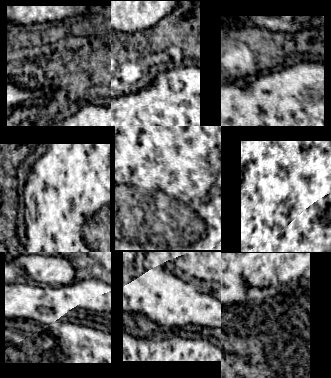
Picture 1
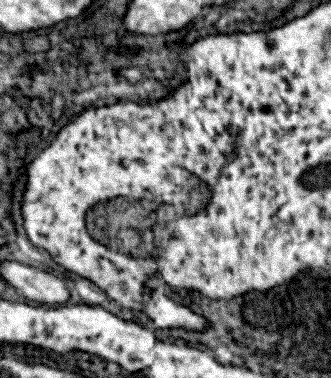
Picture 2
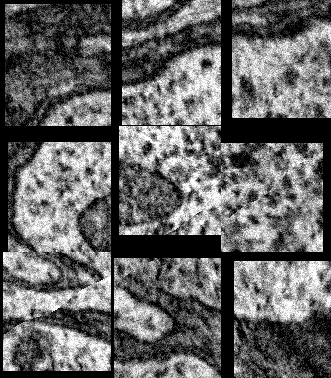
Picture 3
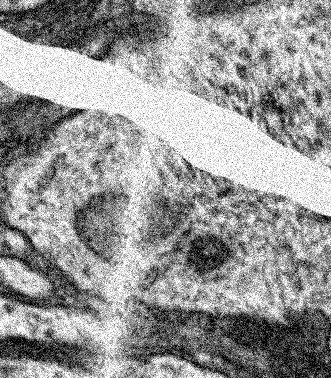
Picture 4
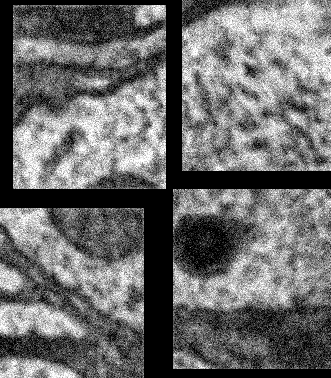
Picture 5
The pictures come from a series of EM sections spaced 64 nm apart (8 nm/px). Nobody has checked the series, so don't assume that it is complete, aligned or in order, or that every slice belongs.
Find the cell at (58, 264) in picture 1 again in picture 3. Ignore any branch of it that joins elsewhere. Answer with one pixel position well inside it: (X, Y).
(33, 270)

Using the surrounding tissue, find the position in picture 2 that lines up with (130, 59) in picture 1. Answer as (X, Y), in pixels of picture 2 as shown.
(164, 67)

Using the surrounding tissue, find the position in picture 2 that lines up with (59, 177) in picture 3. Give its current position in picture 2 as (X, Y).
(65, 168)

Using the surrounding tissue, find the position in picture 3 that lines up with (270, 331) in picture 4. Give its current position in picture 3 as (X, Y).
(294, 339)

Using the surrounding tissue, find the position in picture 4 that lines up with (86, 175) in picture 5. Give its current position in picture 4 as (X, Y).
(73, 196)

